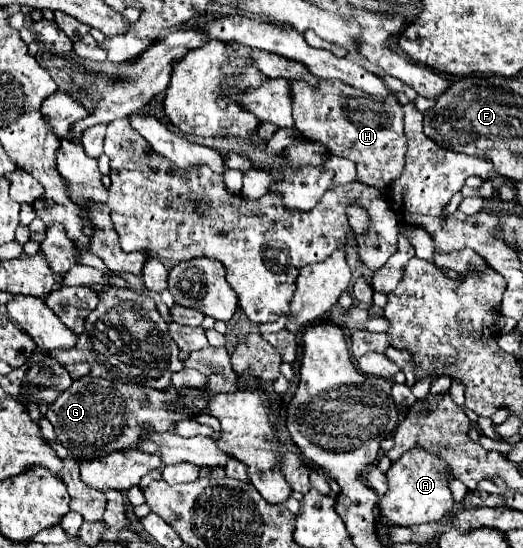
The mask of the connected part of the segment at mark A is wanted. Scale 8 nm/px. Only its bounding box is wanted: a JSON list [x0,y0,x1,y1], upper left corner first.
[379,447,453,525]

